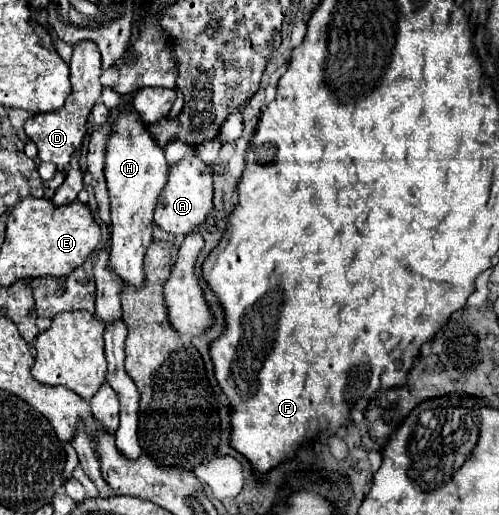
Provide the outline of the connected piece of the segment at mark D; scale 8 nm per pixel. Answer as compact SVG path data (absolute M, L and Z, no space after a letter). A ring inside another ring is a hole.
M89 40L79 42L73 46L73 58L69 62L69 79L71 83L71 94L67 98L67 102L54 112L37 113L33 118L29 118L25 122L25 134L37 144L39 150L39 158L43 162L53 162L57 166L57 170L65 170L71 162L71 156L81 148L83 138L87 134L87 116L91 114L91 108L97 104L97 100L101 98L101 56L95 44L91 44Z

